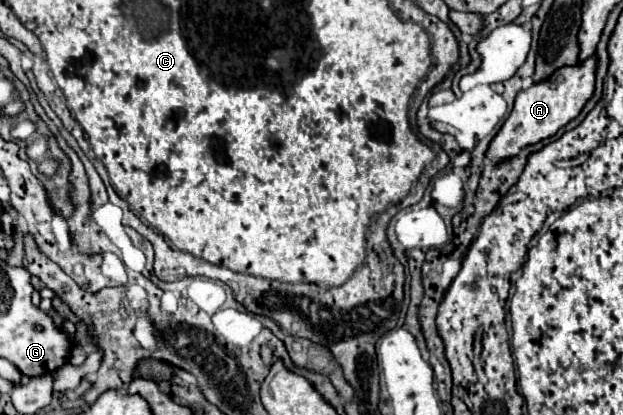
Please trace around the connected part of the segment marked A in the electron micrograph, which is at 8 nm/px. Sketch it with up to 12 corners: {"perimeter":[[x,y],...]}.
{"perimeter":[[596,57],[518,93],[486,159],[554,137],[592,97]]}

